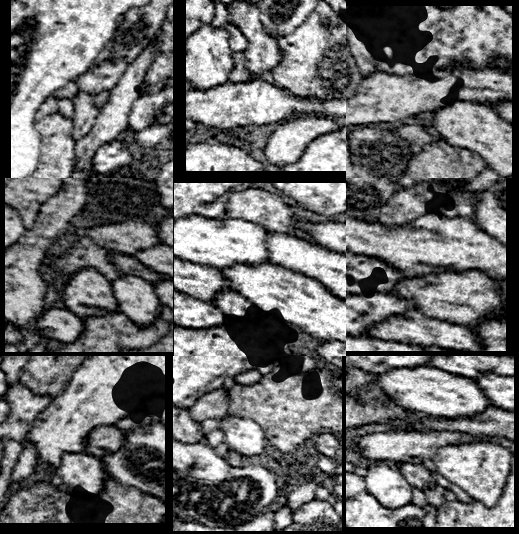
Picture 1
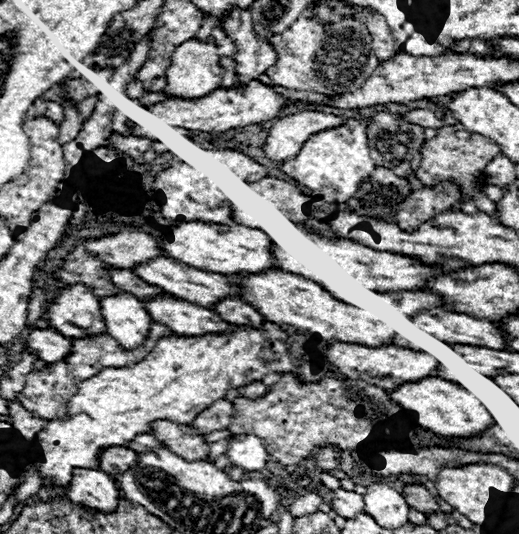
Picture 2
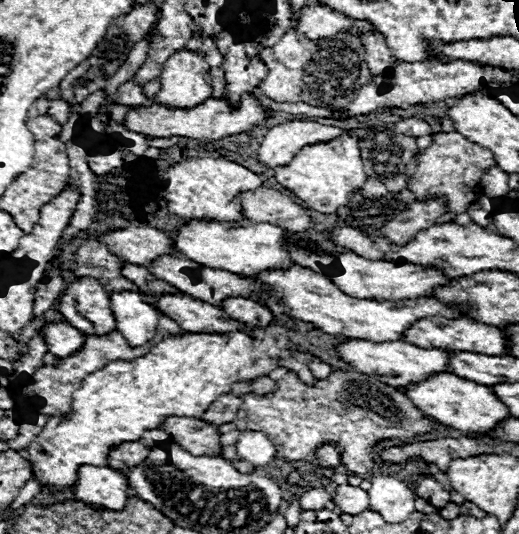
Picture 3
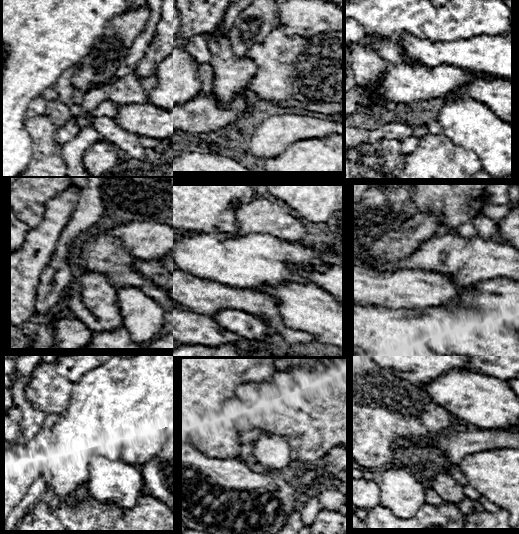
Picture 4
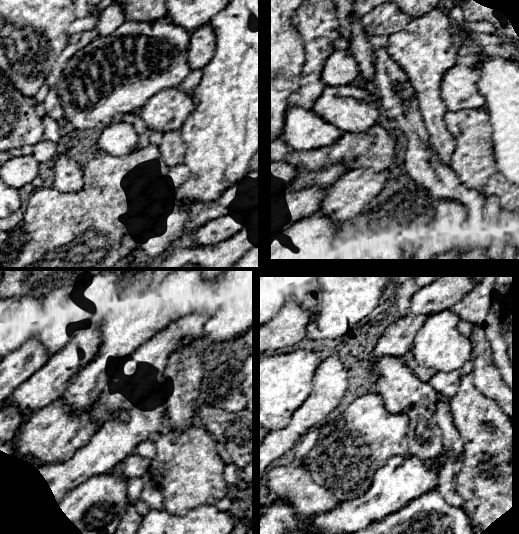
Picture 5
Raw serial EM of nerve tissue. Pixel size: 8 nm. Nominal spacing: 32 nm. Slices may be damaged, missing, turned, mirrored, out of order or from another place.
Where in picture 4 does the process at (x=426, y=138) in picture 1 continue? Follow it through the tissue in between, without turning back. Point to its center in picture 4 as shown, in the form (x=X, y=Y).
(x=272, y=138)

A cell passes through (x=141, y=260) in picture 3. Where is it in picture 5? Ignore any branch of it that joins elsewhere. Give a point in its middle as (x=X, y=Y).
(x=355, y=189)

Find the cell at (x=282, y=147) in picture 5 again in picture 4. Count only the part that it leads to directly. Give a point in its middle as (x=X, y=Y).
(x=172, y=322)

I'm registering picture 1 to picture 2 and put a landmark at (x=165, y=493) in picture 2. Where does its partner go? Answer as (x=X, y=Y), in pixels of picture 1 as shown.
(x=159, y=473)

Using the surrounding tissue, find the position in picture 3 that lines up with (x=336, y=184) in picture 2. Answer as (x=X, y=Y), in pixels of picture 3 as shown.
(x=327, y=195)

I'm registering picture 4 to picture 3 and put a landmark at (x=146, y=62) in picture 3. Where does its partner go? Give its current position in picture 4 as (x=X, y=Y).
(x=143, y=61)

